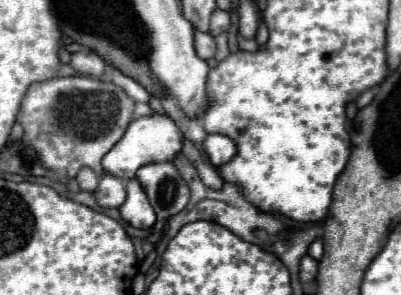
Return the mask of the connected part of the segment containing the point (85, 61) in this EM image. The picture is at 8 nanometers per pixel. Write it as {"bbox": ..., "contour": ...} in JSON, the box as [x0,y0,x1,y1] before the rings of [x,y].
{"bbox":[71,53,103,77],"contour":[[[73,53],[71,55],[71,67],[81,73],[81,75],[91,75],[91,77],[99,77],[103,73],[103,59],[95,53]]]}

